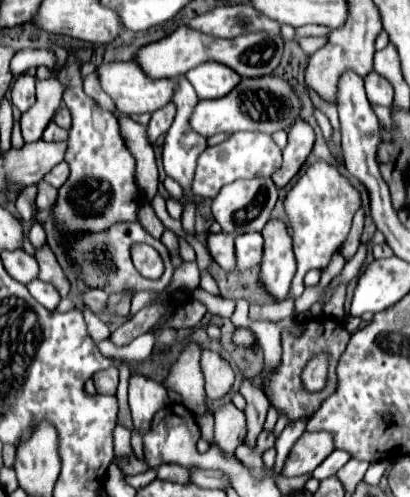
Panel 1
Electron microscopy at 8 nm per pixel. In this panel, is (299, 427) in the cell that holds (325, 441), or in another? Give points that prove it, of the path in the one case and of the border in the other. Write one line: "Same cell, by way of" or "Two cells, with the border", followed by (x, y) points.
Two cells, with the border (280, 474), (292, 445), (306, 431)

